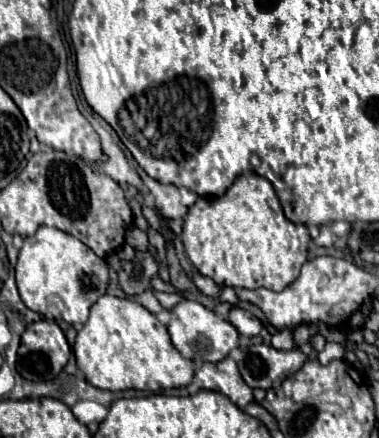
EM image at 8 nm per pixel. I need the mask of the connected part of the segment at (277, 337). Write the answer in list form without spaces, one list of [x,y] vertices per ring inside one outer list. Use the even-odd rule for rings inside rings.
[[[284,328],[284,330],[278,330],[276,334],[272,334],[272,346],[276,346],[276,350],[292,350],[292,348],[296,348],[292,328]]]

